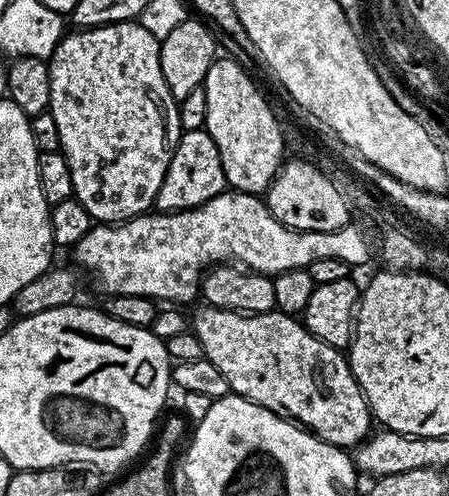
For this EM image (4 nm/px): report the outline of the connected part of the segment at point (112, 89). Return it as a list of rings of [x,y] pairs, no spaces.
[[[136,20],[120,21],[114,25],[97,25],[94,29],[81,29],[66,32],[57,45],[52,57],[48,58],[49,74],[51,75],[51,99],[49,100],[48,113],[55,119],[55,127],[59,127],[59,139],[61,140],[60,152],[65,154],[67,167],[71,167],[71,183],[73,184],[73,196],[93,216],[97,223],[120,223],[130,221],[133,217],[139,217],[154,208],[159,187],[163,187],[163,175],[173,158],[175,147],[182,135],[181,120],[179,119],[179,102],[171,95],[167,87],[167,79],[163,79],[163,67],[159,63],[161,43],[159,38],[151,35],[147,27],[143,27]]]

